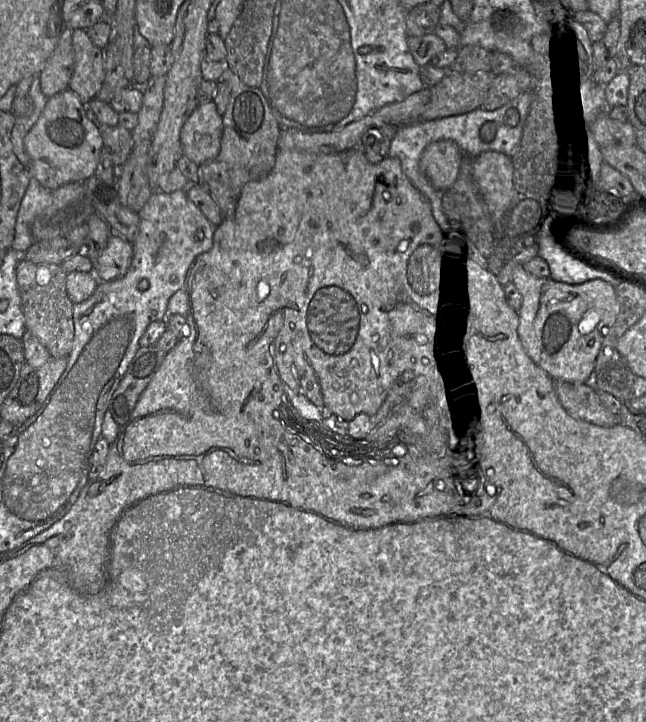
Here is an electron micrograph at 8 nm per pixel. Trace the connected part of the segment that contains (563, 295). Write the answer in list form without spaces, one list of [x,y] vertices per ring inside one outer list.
[[[523,265],[514,267],[512,283],[522,295],[522,306],[518,311],[518,336],[527,354],[554,380],[585,383],[594,370],[605,332],[619,314],[615,287],[599,278],[581,284],[568,284],[550,277],[537,277],[527,272]]]

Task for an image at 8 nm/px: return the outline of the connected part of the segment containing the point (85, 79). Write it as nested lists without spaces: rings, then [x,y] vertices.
[[[84,29],[73,30],[72,46],[74,67],[69,89],[77,94],[82,104],[87,105],[102,86],[104,54]]]

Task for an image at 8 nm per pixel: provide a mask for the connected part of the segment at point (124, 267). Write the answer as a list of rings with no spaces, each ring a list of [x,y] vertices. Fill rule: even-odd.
[[[112,233],[106,247],[94,263],[94,274],[99,281],[112,281],[125,275],[133,258],[132,244]]]

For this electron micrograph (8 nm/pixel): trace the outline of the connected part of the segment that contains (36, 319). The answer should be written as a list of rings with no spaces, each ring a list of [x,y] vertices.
[[[26,259],[20,261],[16,268],[17,283],[21,295],[21,306],[26,327],[48,349],[52,357],[68,357],[73,347],[73,303],[67,294],[66,275],[67,273],[60,264],[37,264]]]

